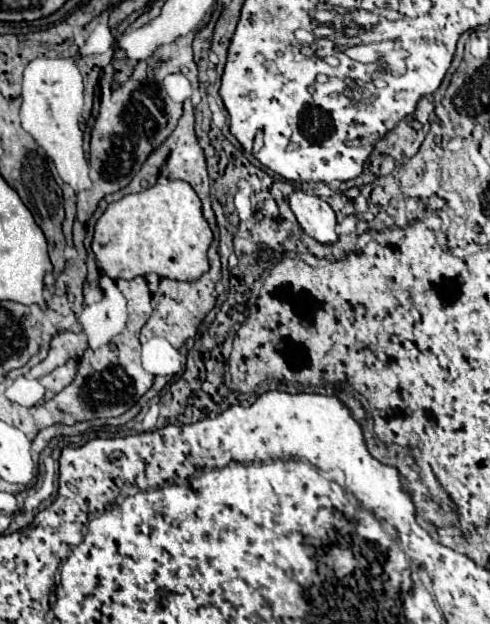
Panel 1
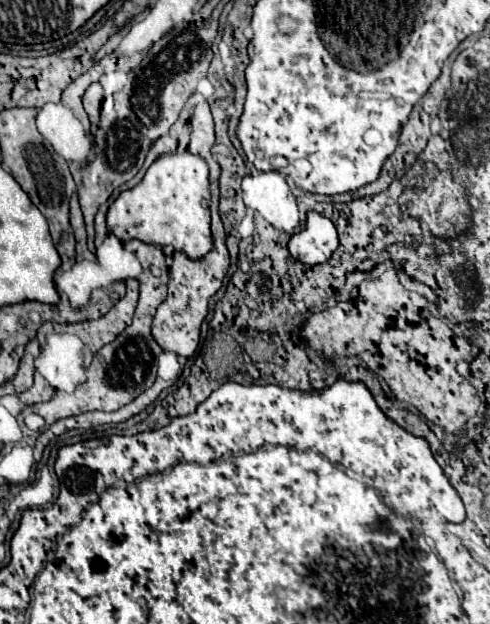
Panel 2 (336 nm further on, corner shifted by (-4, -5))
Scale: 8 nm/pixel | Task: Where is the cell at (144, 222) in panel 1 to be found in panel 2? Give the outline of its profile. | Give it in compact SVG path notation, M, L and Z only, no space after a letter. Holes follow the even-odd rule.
M189 151L169 153L169 155L161 155L147 169L141 183L137 183L133 189L127 189L127 191L119 193L119 197L109 207L107 225L109 225L109 231L115 237L119 237L121 241L141 239L145 243L153 243L153 245L159 245L159 247L173 247L175 251L187 253L191 259L199 259L205 253L209 253L211 247L213 247L213 239L211 239L211 231L209 231L209 223L211 223L209 205L211 205L211 195L209 195L209 167L207 167L207 161L203 161L203 157L193 155Z

